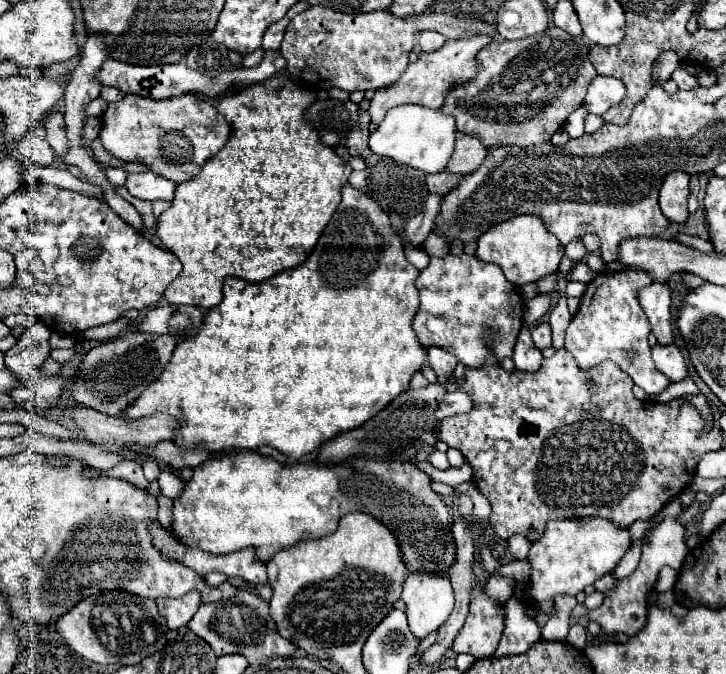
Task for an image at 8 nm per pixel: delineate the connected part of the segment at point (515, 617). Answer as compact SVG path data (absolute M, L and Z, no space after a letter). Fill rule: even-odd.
M510 598L508 602L504 602L504 612L504 632L494 658L526 654L526 650L530 650L530 646L540 640L538 624L534 622L534 618L526 616L524 604L518 598Z

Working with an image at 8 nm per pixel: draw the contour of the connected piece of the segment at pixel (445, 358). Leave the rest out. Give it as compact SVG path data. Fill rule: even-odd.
M428 348L428 364L434 368L434 372L438 376L438 382L446 384L448 376L454 372L458 360L442 348Z

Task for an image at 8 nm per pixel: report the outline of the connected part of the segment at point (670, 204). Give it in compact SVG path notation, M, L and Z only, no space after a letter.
M670 172L664 178L664 184L660 188L660 208L662 214L670 222L684 222L688 218L688 180L690 176L686 172Z

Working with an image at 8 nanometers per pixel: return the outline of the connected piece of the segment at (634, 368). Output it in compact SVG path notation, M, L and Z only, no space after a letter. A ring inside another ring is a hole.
M636 268L598 274L588 284L580 302L580 310L572 316L566 328L564 348L576 358L582 370L592 370L598 362L610 360L620 370L624 370L646 394L660 394L670 384L670 380L658 372L652 362L652 348L648 346L648 336L652 330L646 312L638 302L640 290L650 284L654 284L654 278L650 278L646 270Z

